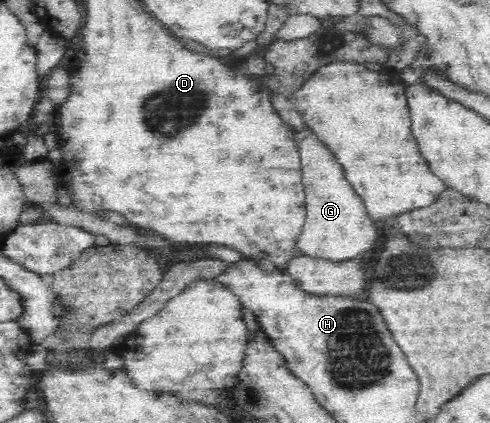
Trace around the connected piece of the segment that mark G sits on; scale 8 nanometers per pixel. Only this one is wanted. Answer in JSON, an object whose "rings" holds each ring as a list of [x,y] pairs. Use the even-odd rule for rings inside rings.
{"rings":[[[302,129],[294,135],[294,143],[300,151],[302,161],[302,183],[306,191],[306,219],[302,233],[298,235],[298,243],[295,243],[295,251],[306,257],[318,257],[330,261],[342,261],[353,259],[370,251],[376,243],[376,227],[368,219],[368,213],[362,205],[362,199],[346,185],[346,179],[342,179],[342,169],[326,157],[326,149],[310,137],[308,129]]]}

